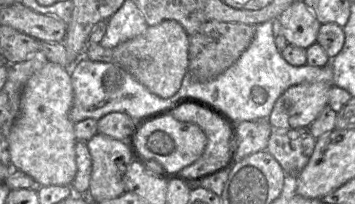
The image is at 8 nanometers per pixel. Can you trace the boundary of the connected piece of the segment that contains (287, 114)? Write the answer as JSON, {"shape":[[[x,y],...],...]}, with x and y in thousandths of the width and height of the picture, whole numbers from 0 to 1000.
{"shape":[[[890,402],[814,426],[777,490],[755,598],[769,632],[870,623],[924,515],[932,422]]]}

